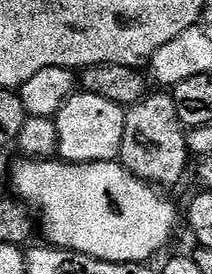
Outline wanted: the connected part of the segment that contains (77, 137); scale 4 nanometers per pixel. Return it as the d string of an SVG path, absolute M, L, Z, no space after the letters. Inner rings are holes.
M74 93L56 115L59 158L65 163L110 163L122 149L125 108L114 105L102 97Z

